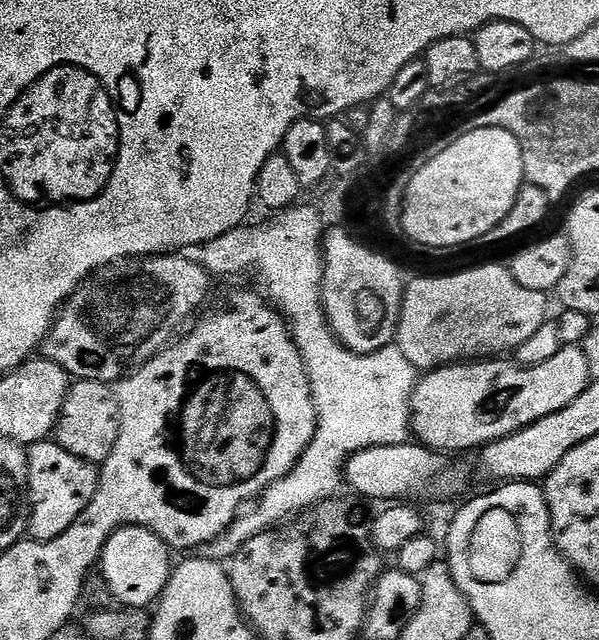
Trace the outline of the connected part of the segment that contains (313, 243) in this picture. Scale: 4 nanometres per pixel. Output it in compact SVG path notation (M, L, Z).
M298 204L274 213L270 222L261 222L258 226L242 224L231 232L223 232L223 236L215 236L215 240L205 242L196 247L195 260L210 275L229 278L232 274L241 274L250 270L253 278L262 286L264 297L268 299L274 310L285 320L293 343L299 348L299 356L303 356L303 364L307 368L307 376L311 384L311 396L317 413L317 431L311 444L297 461L297 467L287 476L275 480L256 499L250 500L241 507L232 524L228 526L213 542L200 547L199 554L203 558L214 560L232 560L243 548L247 540L256 534L266 533L270 528L277 528L284 518L297 514L300 510L308 511L318 504L332 499L343 486L343 463L350 454L363 448L375 446L394 446L410 441L411 427L407 417L409 394L417 385L419 371L403 356L396 344L379 348L370 354L357 354L348 350L337 339L329 321L325 318L325 305L321 303L321 281L325 275L323 265L323 229L321 230L321 214L316 205Z

